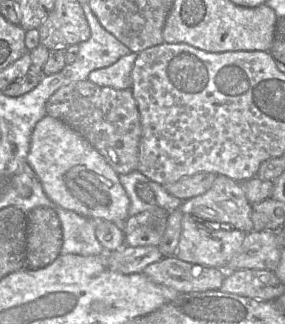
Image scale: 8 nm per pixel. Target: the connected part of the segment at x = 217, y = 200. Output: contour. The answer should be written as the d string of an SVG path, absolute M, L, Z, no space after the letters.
M217 175L212 187L206 193L183 201L180 209L184 214L201 221L229 224L246 234L253 231L253 205L248 201L241 183L224 175Z

